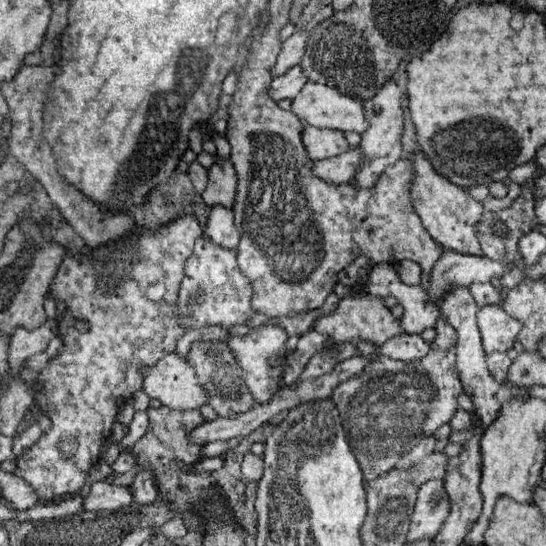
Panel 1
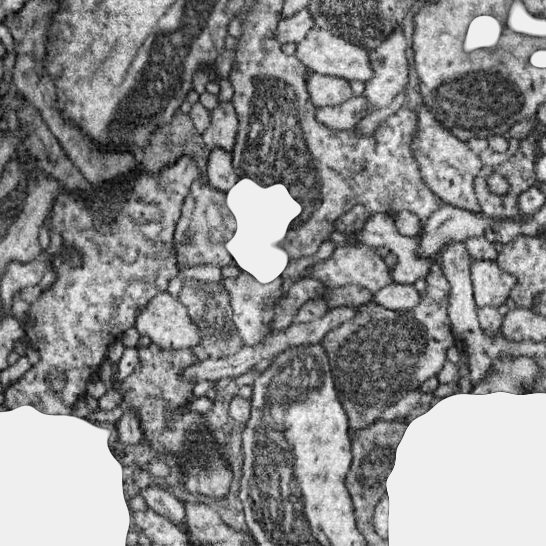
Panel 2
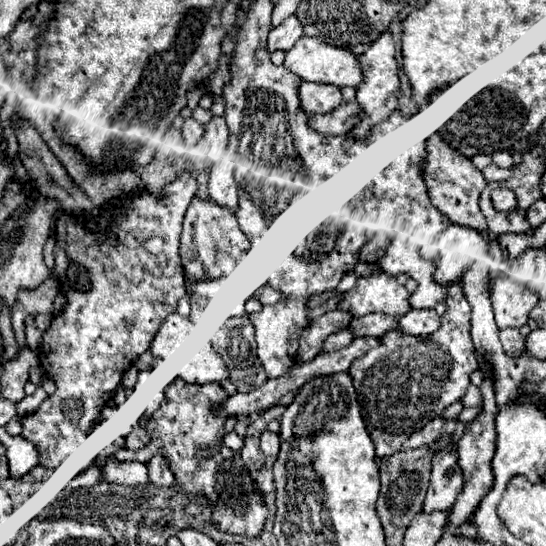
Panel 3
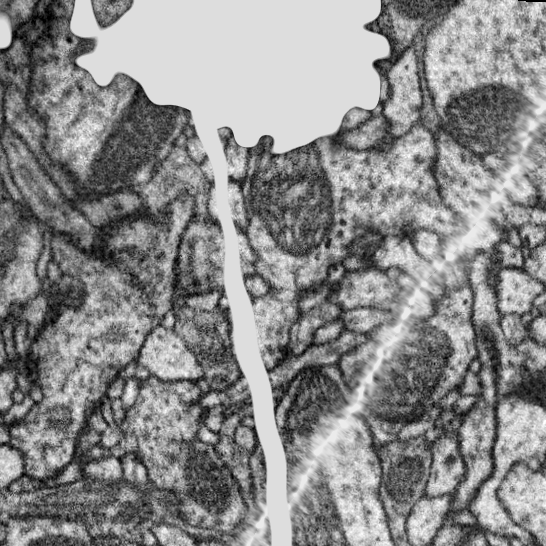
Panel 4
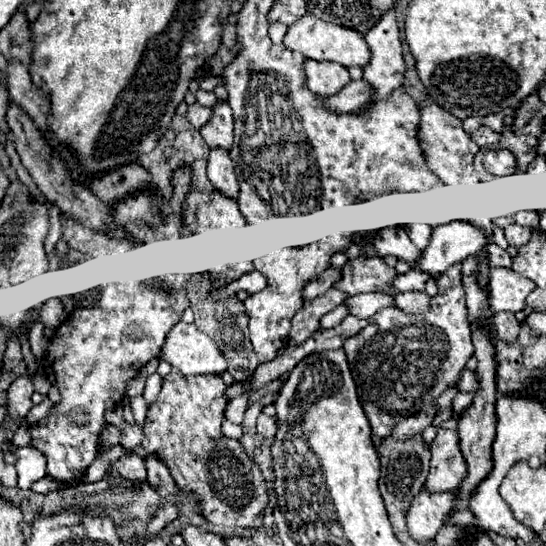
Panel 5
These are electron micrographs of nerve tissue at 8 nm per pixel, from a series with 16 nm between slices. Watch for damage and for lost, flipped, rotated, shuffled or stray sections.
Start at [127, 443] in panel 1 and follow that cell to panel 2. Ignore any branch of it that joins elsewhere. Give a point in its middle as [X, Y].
[126, 365]

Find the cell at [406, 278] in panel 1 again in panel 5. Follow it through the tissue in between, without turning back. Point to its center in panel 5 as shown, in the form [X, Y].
[419, 232]

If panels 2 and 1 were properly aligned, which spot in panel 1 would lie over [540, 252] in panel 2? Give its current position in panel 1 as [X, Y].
[545, 295]

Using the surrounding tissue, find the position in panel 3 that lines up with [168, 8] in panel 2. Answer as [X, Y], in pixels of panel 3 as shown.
[160, 27]

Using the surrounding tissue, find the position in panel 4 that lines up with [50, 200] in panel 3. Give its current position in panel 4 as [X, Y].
[43, 219]

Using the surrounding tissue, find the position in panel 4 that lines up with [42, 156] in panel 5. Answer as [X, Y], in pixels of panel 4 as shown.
[34, 177]

